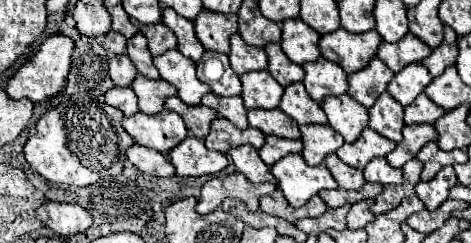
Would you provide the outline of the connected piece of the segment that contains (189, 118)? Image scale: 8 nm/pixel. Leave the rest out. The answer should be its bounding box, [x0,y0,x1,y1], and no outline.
[164,96,218,138]

